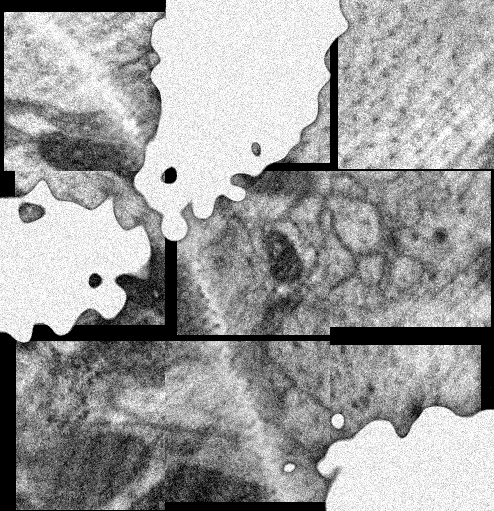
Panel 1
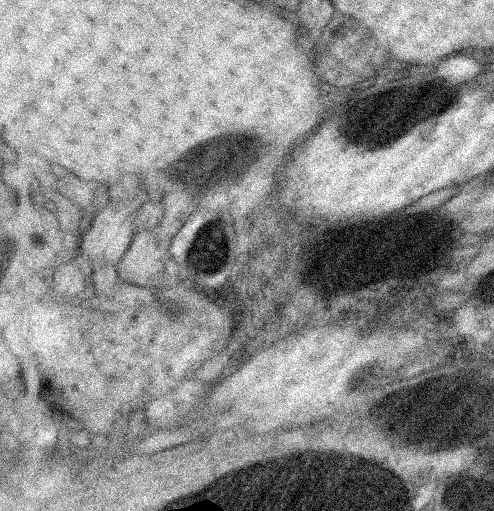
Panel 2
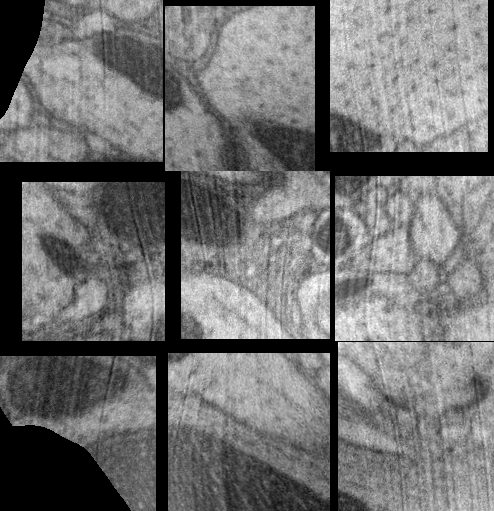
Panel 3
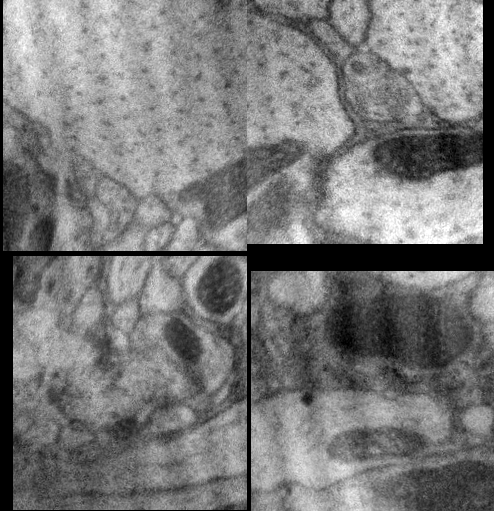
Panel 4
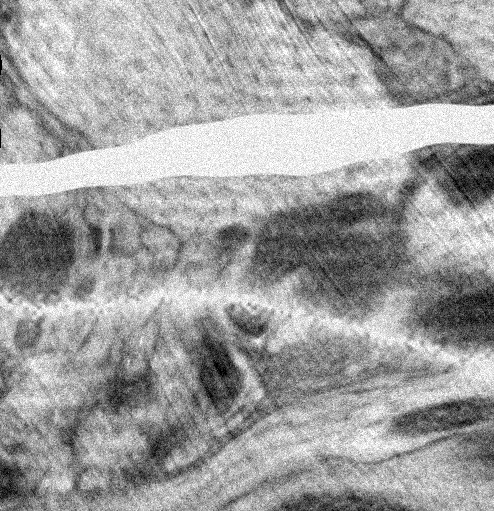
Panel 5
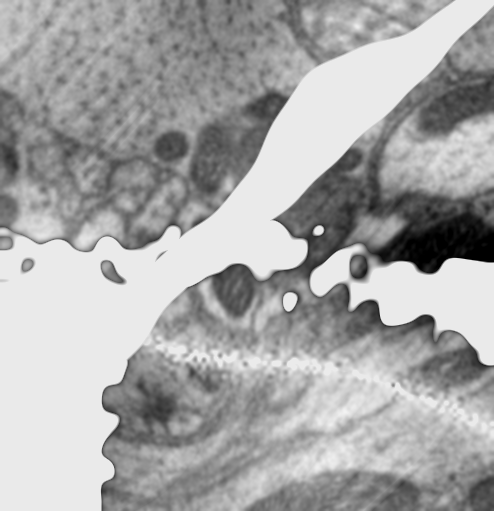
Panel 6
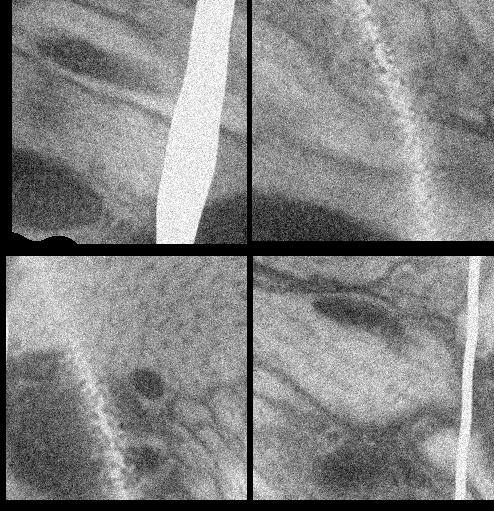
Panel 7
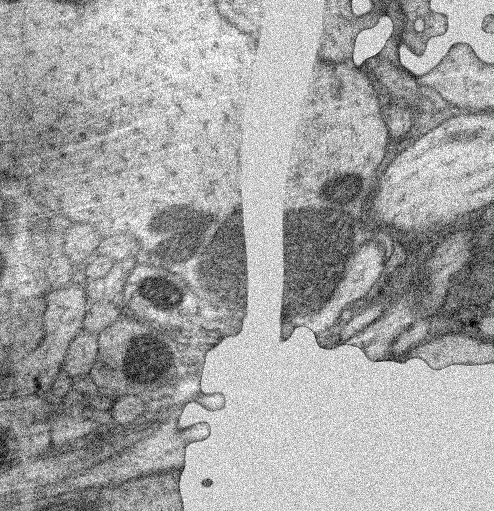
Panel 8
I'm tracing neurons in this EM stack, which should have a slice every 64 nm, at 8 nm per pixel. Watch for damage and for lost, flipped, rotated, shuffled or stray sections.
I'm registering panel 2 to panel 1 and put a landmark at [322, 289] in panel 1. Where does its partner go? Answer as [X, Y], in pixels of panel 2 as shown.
[170, 281]

